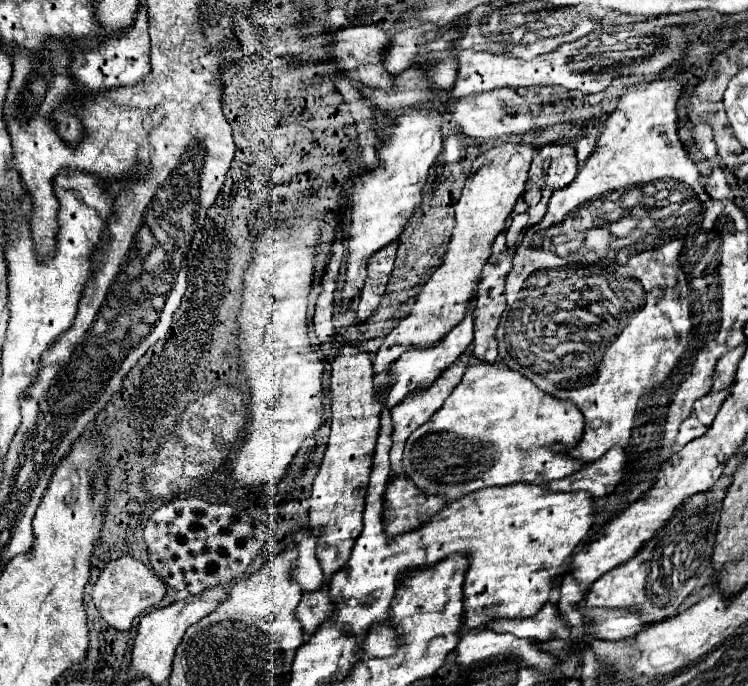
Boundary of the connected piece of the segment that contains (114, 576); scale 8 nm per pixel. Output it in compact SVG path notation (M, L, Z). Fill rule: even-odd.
M122 556L106 564L102 574L98 576L98 582L92 588L92 600L96 610L106 620L108 626L120 632L130 630L132 620L140 616L146 608L156 606L164 598L164 594L166 586L162 584L162 580L152 570L148 570L140 560L134 560L130 556Z

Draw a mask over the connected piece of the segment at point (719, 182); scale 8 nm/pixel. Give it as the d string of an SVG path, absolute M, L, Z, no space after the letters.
M712 154L708 156L712 160L712 174L704 180L704 188L706 192L714 198L714 200L724 200L724 198L730 198L732 196L732 186L728 184L722 168L718 166L718 156Z

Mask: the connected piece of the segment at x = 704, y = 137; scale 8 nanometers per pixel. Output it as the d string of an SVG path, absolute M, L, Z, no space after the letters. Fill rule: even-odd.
M704 124L694 126L694 140L696 140L696 144L700 146L702 154L704 154L704 152L716 152L716 148L714 148L714 144L712 144L712 130L710 130L708 126L704 126Z

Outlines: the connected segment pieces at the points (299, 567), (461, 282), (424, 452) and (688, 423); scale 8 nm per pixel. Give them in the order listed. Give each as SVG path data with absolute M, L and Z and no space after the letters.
M302 528L292 536L292 544L298 548L298 560L290 570L290 578L300 584L304 592L320 590L324 584L324 572L316 560L316 542L318 538L312 536L312 530Z
M504 142L496 144L476 158L474 170L464 184L460 200L456 202L456 224L442 264L420 288L412 312L392 328L392 332L384 338L380 350L374 354L376 374L390 368L390 364L400 356L400 346L432 346L464 318L468 300L472 298L480 280L480 270L490 256L490 246L496 234L504 228L504 220L526 188L528 168L536 150L536 146L526 142Z
M482 362L466 368L460 384L452 390L442 408L406 440L402 472L422 492L446 500L458 500L486 486L508 486L516 482L546 484L550 480L566 478L582 466L578 460L550 450L554 442L562 442L566 448L576 446L582 436L582 428L584 416L572 402L564 402L542 392L526 376L508 370L504 364Z
M690 416L688 420L684 420L680 424L680 432L678 432L678 438L676 438L676 446L686 446L690 440L702 436L704 432L706 432L706 426L696 416Z

